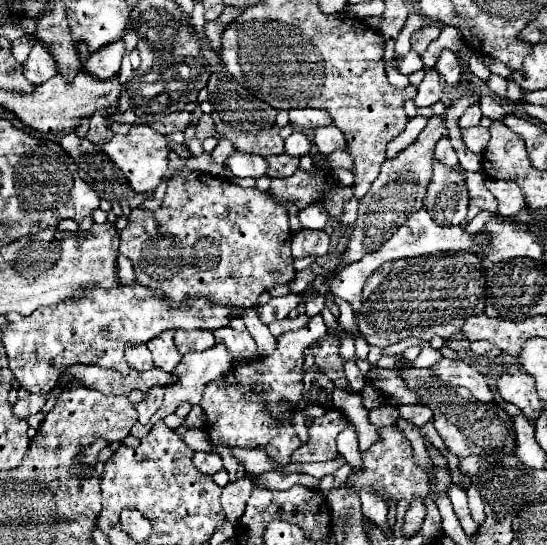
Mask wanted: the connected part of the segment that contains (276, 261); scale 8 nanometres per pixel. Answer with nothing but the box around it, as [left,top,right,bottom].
[119,171,297,313]

